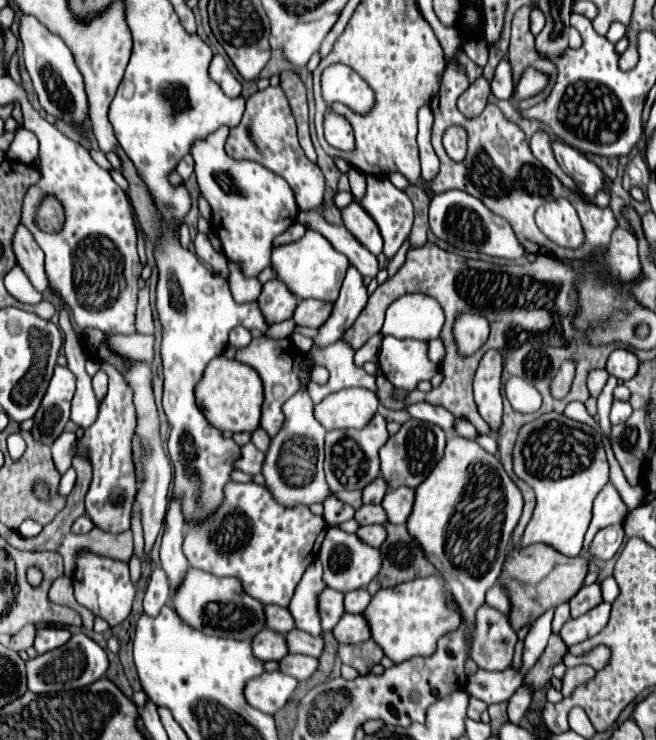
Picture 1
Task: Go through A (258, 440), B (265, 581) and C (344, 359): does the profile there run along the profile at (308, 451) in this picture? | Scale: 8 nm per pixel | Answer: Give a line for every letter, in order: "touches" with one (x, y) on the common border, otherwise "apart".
A: touches (268, 445)
B: touches (282, 503)
C: touches (310, 394)

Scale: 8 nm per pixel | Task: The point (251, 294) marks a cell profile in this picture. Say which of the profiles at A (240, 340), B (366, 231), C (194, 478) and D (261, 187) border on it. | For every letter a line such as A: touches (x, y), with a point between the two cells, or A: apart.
A: apart
B: apart
C: touches (233, 296)
D: touches (242, 268)

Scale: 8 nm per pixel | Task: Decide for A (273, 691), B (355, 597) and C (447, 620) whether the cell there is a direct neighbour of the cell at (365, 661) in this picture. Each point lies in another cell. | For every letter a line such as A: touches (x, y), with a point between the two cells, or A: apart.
A: apart
B: apart
C: touches (378, 645)

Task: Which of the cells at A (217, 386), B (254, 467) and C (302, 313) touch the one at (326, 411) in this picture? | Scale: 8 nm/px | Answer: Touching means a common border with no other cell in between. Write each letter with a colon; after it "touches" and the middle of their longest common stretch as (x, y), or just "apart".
A: apart
B: apart
C: apart

